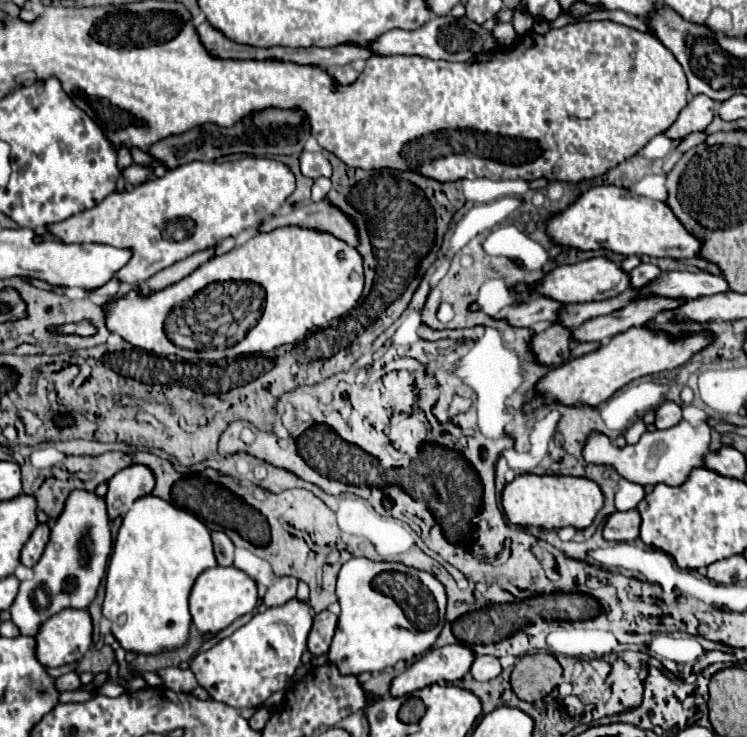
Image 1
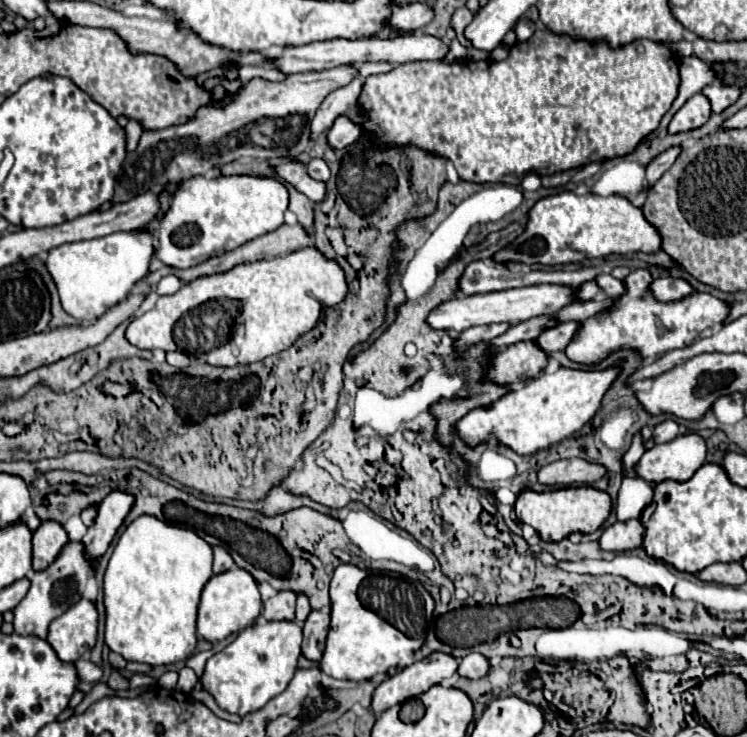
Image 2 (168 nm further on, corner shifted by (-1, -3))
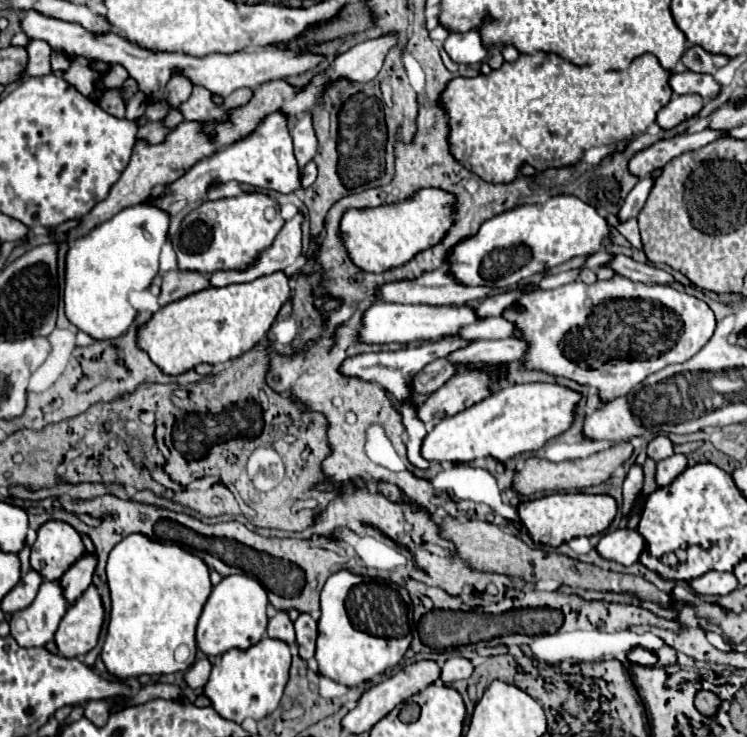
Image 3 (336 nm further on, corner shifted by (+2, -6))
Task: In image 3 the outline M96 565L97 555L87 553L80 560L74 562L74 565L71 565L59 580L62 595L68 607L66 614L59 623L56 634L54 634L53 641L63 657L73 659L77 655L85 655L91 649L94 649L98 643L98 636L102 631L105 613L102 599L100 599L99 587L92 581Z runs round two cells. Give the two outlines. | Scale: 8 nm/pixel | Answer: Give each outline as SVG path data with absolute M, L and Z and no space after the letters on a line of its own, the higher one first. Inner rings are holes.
M87 553L80 560L74 562L74 565L71 565L66 573L63 573L59 585L61 585L62 595L68 606L74 604L92 584L96 565L97 555Z
M92 582L85 593L67 607L53 640L61 656L73 659L96 647L105 619L100 595L99 587Z

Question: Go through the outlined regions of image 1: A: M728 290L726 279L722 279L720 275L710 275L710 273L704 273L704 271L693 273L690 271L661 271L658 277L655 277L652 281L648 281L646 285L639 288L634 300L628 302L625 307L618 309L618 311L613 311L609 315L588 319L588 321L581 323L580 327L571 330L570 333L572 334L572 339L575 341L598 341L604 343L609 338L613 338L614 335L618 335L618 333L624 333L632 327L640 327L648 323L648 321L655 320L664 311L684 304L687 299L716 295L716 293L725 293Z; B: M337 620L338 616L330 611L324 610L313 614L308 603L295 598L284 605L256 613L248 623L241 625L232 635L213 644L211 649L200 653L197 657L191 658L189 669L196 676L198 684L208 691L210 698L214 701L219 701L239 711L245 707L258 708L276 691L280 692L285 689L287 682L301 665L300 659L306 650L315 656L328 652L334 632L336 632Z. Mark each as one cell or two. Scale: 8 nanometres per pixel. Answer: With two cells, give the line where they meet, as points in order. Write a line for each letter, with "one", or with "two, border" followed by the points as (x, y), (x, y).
A: two, border (634, 300), (647, 296), (664, 296), (666, 298), (682, 298), (685, 300)
B: two, border (313, 614), (306, 639), (307, 649)

